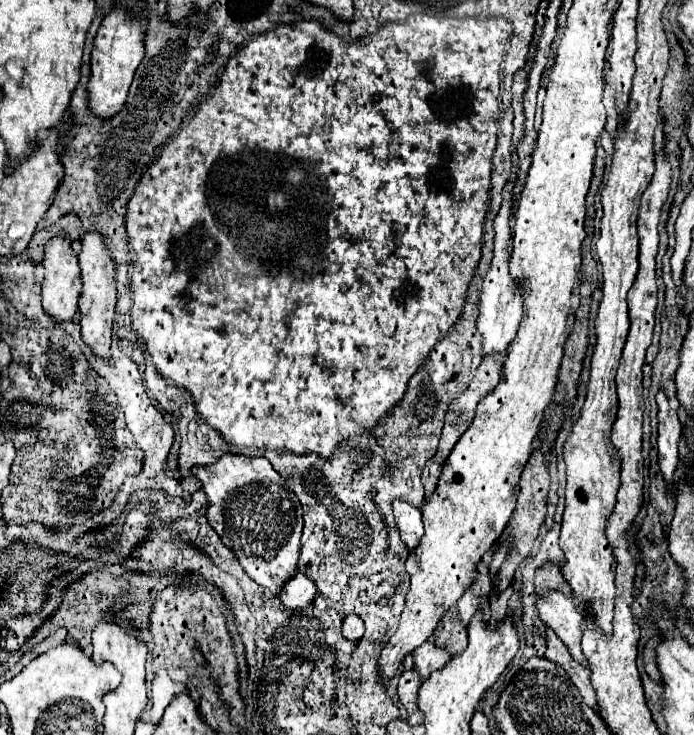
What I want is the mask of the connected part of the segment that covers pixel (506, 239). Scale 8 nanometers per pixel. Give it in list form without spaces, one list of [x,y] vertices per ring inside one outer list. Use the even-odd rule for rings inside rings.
[[[512,149],[512,175],[508,185],[504,187],[504,201],[502,207],[496,215],[496,237],[494,237],[494,259],[490,265],[488,275],[484,277],[482,283],[482,293],[480,293],[480,301],[478,301],[478,319],[476,319],[476,327],[480,331],[480,337],[484,339],[484,357],[486,355],[494,355],[494,353],[504,353],[508,349],[508,345],[512,343],[512,339],[516,337],[516,329],[518,323],[522,319],[522,295],[520,291],[516,291],[516,283],[512,281],[510,273],[508,273],[508,257],[510,257],[510,239],[512,239],[512,231],[510,231],[510,219],[512,219],[512,187],[514,187],[514,179],[516,179],[516,171],[518,171],[518,155],[516,149]]]

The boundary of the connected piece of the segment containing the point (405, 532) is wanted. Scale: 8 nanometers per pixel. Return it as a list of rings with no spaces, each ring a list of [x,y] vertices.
[[[394,501],[392,503],[392,513],[394,513],[394,519],[398,523],[398,529],[400,529],[400,537],[404,541],[404,545],[412,551],[422,535],[424,535],[424,527],[422,527],[422,515],[420,515],[420,509],[404,503],[404,501]]]

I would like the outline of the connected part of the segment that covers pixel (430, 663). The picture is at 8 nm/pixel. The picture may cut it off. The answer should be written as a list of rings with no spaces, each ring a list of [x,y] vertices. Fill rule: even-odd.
[[[432,641],[420,645],[414,653],[412,653],[412,659],[414,659],[414,669],[418,669],[418,675],[422,681],[426,681],[430,677],[430,673],[434,671],[440,671],[448,661],[450,661],[450,655],[444,653],[442,649],[436,649]]]

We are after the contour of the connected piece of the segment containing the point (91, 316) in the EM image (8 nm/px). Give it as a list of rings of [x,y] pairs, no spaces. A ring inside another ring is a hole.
[[[88,231],[82,237],[80,269],[82,269],[82,291],[78,299],[78,313],[80,313],[80,327],[82,327],[80,335],[84,343],[90,347],[96,361],[110,361],[110,339],[112,339],[112,321],[114,321],[114,305],[116,305],[116,287],[114,287],[116,265],[98,231]]]

